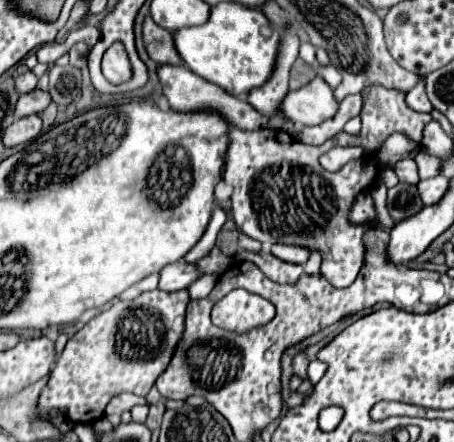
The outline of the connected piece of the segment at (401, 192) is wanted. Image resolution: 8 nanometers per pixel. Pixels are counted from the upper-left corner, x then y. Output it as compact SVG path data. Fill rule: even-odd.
M396 184L388 190L388 212L392 214L394 222L400 222L412 214L416 214L424 204L418 196L416 186L412 184Z

